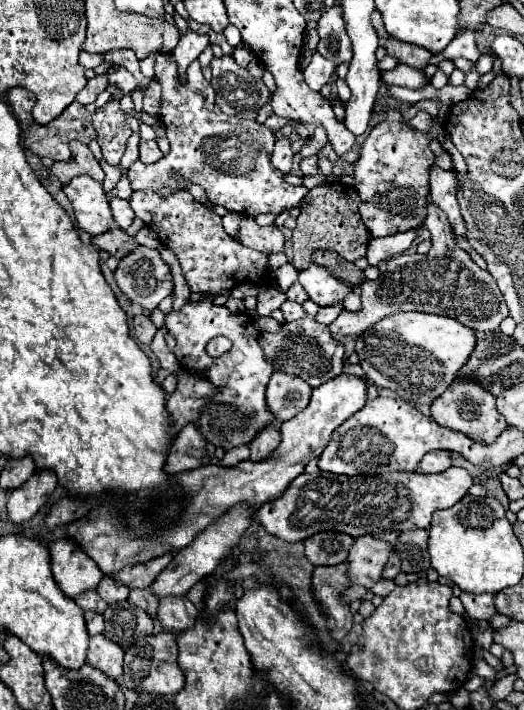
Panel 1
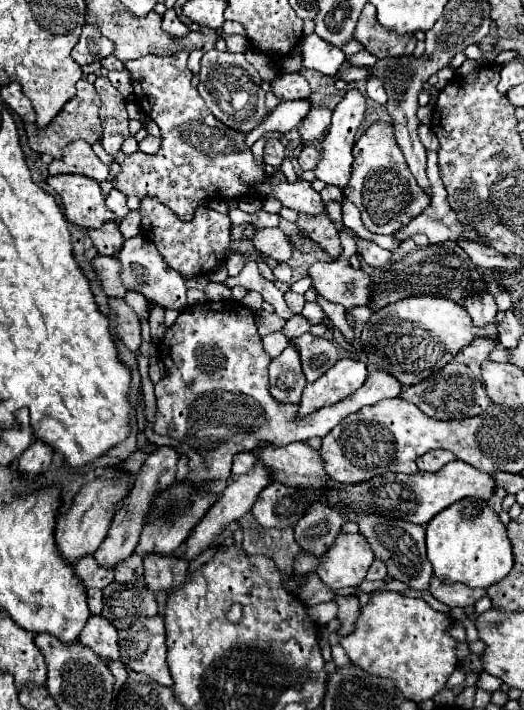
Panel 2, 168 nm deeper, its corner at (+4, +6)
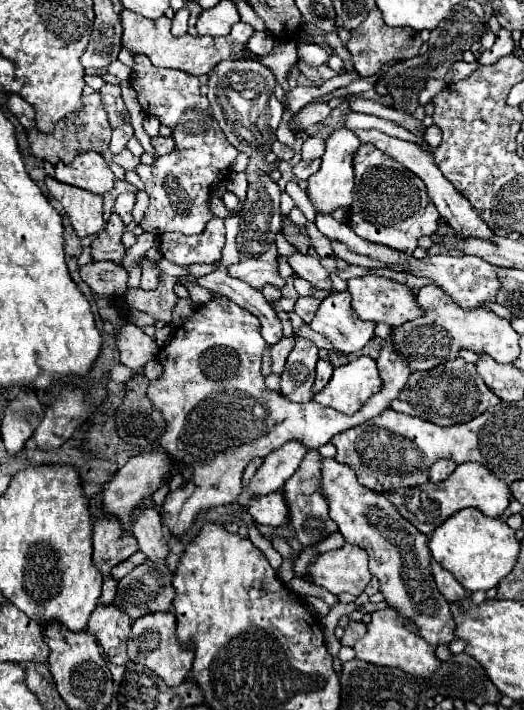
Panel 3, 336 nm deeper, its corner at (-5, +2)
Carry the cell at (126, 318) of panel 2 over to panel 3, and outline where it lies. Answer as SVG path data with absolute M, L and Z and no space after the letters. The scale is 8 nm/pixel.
M126 323L120 329L118 339L118 351L120 351L120 363L128 369L136 371L146 365L148 359L156 357L158 345L152 337L148 337L140 327L134 323Z

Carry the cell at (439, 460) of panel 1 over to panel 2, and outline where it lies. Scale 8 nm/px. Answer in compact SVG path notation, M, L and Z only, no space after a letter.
M433 449L433 451L427 451L425 455L421 455L417 459L417 465L419 465L419 471L439 471L443 465L447 465L453 459L455 459L453 453L443 451L443 449Z

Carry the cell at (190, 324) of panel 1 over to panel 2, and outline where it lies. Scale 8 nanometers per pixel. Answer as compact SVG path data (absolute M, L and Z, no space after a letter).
M239 301L201 303L183 309L159 343L159 357L165 363L167 375L155 385L157 413L153 431L179 441L177 451L189 457L191 467L185 481L193 481L193 485L205 483L209 489L197 497L193 509L189 509L185 517L145 523L135 549L141 557L149 553L171 555L187 539L189 531L225 489L235 453L255 451L261 443L287 445L293 441L323 437L341 419L361 407L375 405L381 399L397 397L401 393L401 383L393 381L393 377L383 371L373 371L367 375L363 387L347 399L319 409L305 419L297 419L297 405L277 403L269 393L267 365L271 363L271 357L261 345L253 313Z

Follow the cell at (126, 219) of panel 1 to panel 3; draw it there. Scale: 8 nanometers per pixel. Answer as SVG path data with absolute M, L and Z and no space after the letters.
M122 193L122 195L116 197L114 211L122 217L124 225L130 225L130 223L132 223L132 209L134 209L134 203L136 203L136 195L134 195L134 193Z

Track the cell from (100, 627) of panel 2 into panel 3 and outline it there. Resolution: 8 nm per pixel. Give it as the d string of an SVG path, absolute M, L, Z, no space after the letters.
M98 605L88 621L88 631L100 643L106 659L114 665L124 665L128 661L126 643L130 635L128 615L114 605Z

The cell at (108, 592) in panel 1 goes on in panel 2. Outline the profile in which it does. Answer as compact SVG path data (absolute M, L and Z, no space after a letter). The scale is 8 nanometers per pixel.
M157 447L147 461L143 463L135 485L131 489L131 493L127 495L125 503L121 505L121 517L117 517L117 521L111 521L109 533L103 539L103 543L99 545L99 549L95 551L95 561L105 567L105 569L115 569L123 559L127 559L133 551L135 545L139 541L139 533L143 527L143 519L145 513L149 511L149 501L153 501L153 493L161 493L161 489L167 489L167 485L175 483L175 469L177 469L177 461L179 461L179 453L173 447Z

